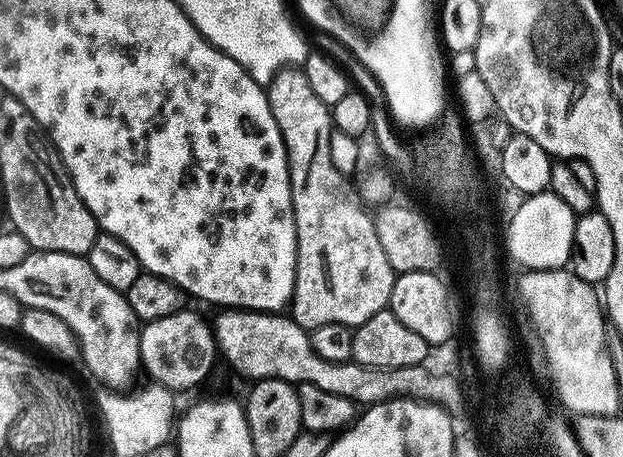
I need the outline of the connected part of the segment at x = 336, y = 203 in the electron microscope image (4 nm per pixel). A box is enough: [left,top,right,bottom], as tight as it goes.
[266,65,397,329]

